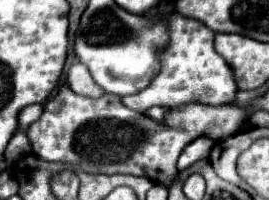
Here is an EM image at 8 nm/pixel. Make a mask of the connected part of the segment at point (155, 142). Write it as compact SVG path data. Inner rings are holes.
M60 87L58 95L44 105L44 113L38 121L34 121L26 135L32 143L32 153L44 161L56 161L56 163L70 163L74 167L82 167L82 171L96 171L96 173L130 173L138 177L148 177L154 183L166 183L178 175L176 161L182 149L192 143L198 137L210 137L212 141L232 137L238 133L240 125L248 121L248 111L236 107L236 105L222 105L222 107L182 107L182 111L168 111L164 123L156 123L150 117L130 111L124 107L122 99L118 95L102 95L98 99L82 97L70 91L70 87Z

